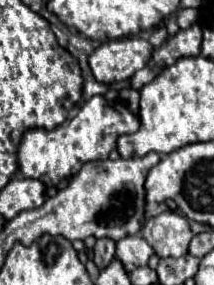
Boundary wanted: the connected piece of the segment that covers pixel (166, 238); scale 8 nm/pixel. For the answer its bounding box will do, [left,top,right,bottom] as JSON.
[143,211,193,257]

